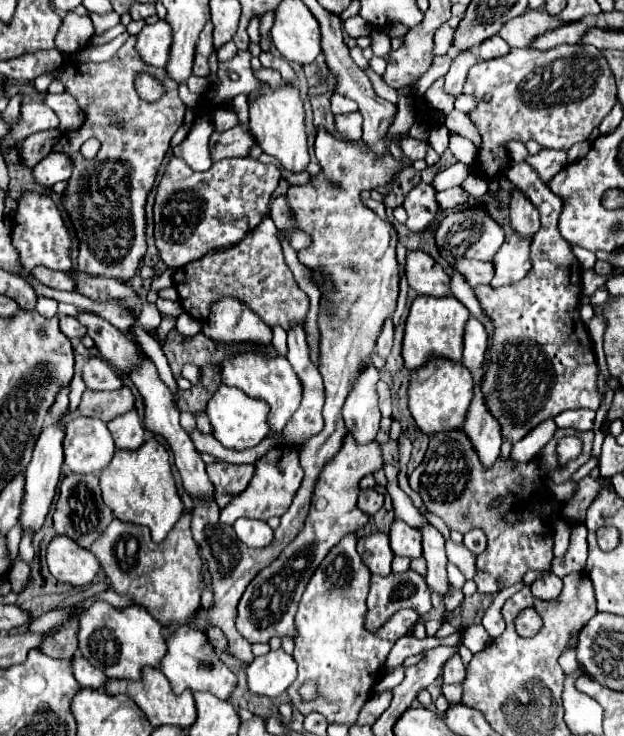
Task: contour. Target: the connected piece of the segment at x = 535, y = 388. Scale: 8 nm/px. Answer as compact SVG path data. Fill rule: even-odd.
M512 163L506 169L506 177L518 185L518 189L532 201L532 205L540 211L542 227L538 235L534 235L530 245L532 269L528 275L508 287L490 289L488 285L480 285L478 299L490 319L494 319L494 347L492 347L492 363L482 383L482 391L486 395L486 405L492 415L502 423L502 435L516 443L526 433L530 433L544 419L556 417L566 409L598 409L600 397L596 391L596 355L592 349L592 341L586 325L580 319L580 293L582 293L582 267L572 253L572 245L558 235L558 215L562 211L562 201L540 181L536 171L528 163Z

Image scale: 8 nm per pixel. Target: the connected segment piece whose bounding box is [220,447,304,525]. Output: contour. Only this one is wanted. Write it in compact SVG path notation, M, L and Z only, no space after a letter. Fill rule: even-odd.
M276 447L276 449L268 451L262 459L258 459L254 467L256 467L256 471L254 471L254 477L248 483L248 487L240 495L236 495L224 509L220 509L220 521L222 523L232 525L240 517L268 521L274 515L278 515L278 517L284 515L286 509L290 507L292 497L298 491L300 481L304 477L304 473L300 469L300 463L298 463L298 453L296 451L286 453L284 449Z

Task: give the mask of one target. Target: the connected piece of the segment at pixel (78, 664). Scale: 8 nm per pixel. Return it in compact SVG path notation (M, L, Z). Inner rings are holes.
M76 653L72 657L72 669L74 669L74 677L82 687L94 687L94 689L102 689L102 685L106 683L106 675L102 675L100 669L96 669L88 659L84 659L80 653Z

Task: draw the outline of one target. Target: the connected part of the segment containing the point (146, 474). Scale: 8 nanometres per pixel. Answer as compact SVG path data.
M150 437L142 447L134 451L116 449L112 461L100 473L100 489L104 503L112 509L116 519L150 527L152 539L156 543L168 535L184 511L168 463L168 451L156 437Z

